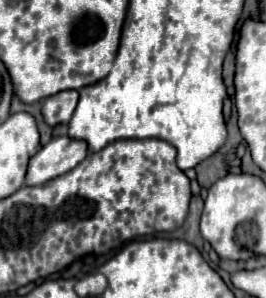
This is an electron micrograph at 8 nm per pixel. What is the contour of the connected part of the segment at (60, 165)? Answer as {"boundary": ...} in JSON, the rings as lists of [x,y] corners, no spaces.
{"boundary":[[[69,136],[53,138],[47,146],[41,146],[37,154],[31,158],[25,186],[39,186],[67,170],[73,170],[87,156],[87,144],[83,140],[75,140]]]}

